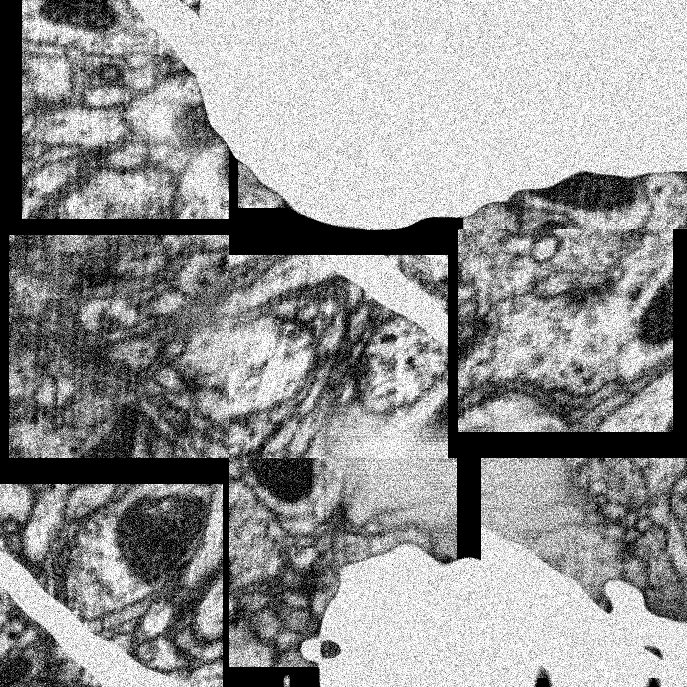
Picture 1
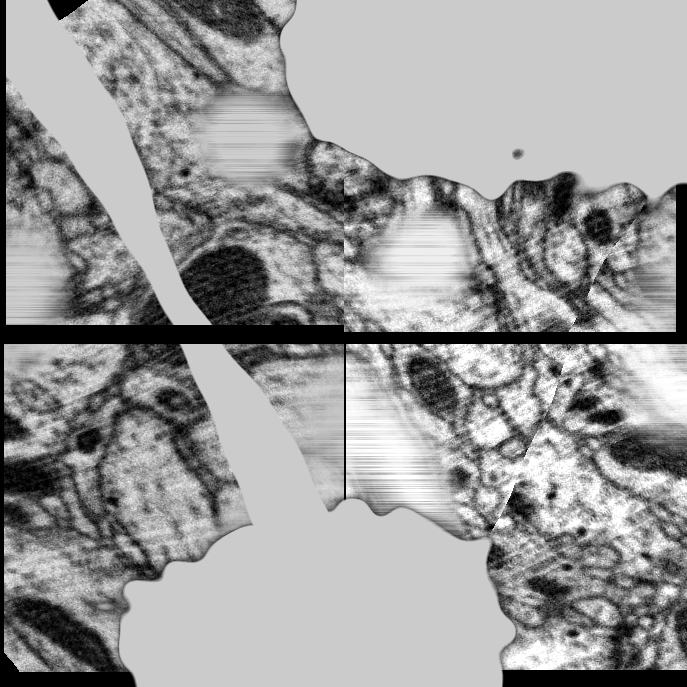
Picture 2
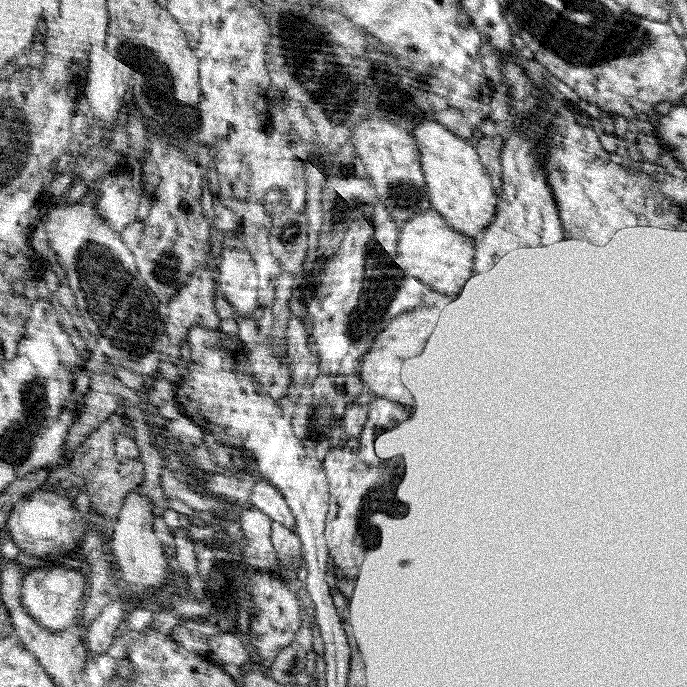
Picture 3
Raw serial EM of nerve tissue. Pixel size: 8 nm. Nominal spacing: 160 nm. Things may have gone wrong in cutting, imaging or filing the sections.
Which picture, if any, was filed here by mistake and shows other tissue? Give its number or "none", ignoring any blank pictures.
none

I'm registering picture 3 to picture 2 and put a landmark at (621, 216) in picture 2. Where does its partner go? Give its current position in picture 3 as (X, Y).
(6, 379)

